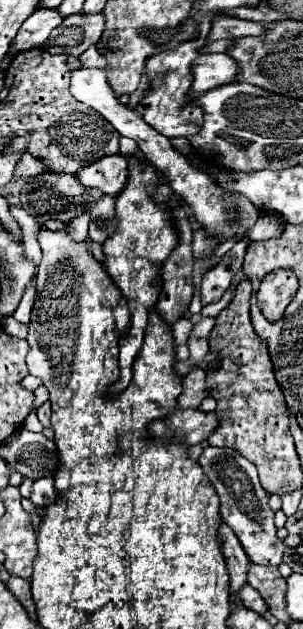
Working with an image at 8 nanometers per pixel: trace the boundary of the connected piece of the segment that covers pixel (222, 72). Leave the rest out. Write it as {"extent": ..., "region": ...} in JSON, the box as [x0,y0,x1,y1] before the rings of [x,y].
{"extent":[188,54,236,96],"region":[[[200,54],[192,62],[192,76],[194,82],[188,94],[196,96],[232,82],[236,78],[236,62],[232,62],[232,58],[226,58],[226,54]]]}

